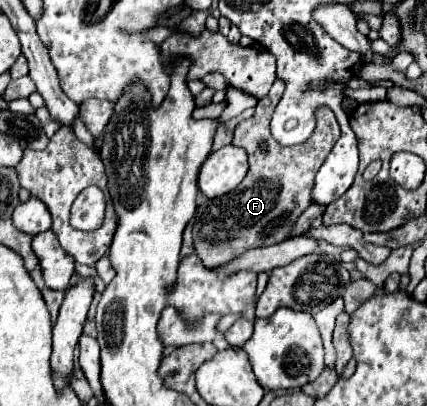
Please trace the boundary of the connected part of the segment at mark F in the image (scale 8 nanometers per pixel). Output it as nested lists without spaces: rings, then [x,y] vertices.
[[[275,79],[271,91],[267,97],[259,99],[255,107],[255,115],[247,121],[241,121],[235,127],[233,145],[243,147],[249,155],[249,173],[239,183],[239,187],[223,197],[201,201],[195,215],[195,227],[193,227],[193,239],[195,239],[195,251],[205,267],[215,269],[223,263],[229,263],[237,255],[243,255],[245,251],[253,247],[265,247],[275,245],[291,237],[295,221],[299,215],[309,207],[311,191],[313,191],[313,179],[329,155],[331,147],[339,139],[339,123],[329,111],[329,107],[317,109],[317,127],[313,135],[295,147],[281,147],[269,131],[269,121],[273,115],[273,109],[277,107],[281,95],[285,91],[285,81]]]

